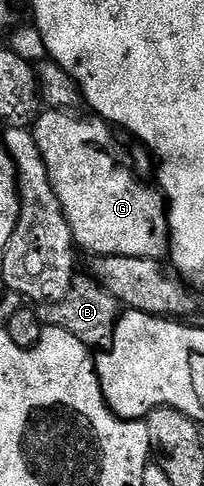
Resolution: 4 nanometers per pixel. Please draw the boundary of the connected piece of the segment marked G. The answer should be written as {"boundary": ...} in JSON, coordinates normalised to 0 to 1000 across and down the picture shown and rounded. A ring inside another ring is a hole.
{"boundary":[[[230,222],[191,230],[186,247],[157,259],[157,272],[176,286],[176,302],[196,302],[196,319],[235,344],[235,360],[255,385],[275,393],[275,409],[294,409],[294,426],[333,451],[333,467],[363,486],[363,502],[461,529],[525,529],[529,525],[588,525],[593,529],[745,529],[794,533],[819,527],[833,502],[833,459],[824,453],[824,416],[789,395],[750,379],[691,381],[657,362],[662,350],[627,337],[623,325],[598,323],[578,309],[578,290],[559,284],[564,267],[525,251],[495,245],[422,241],[363,241],[358,230],[299,224]],[[441,288],[461,298],[500,307],[500,323],[559,337],[544,352],[529,342],[500,340],[480,348],[480,364],[500,374],[441,389]]]}

